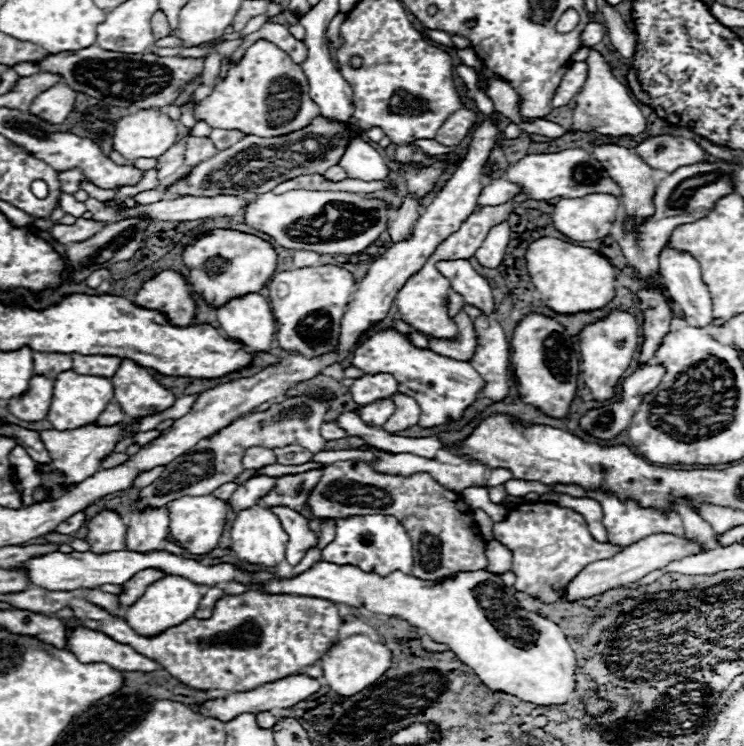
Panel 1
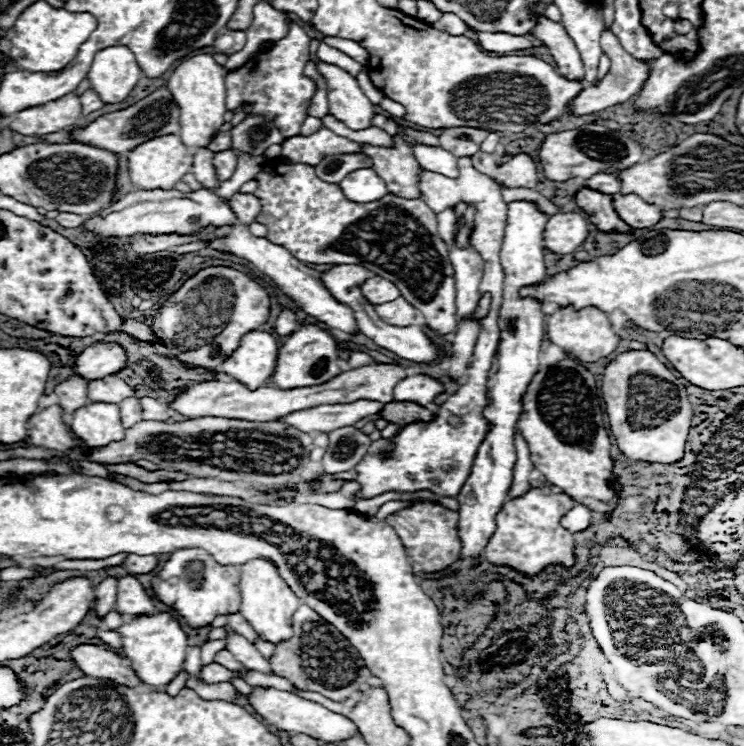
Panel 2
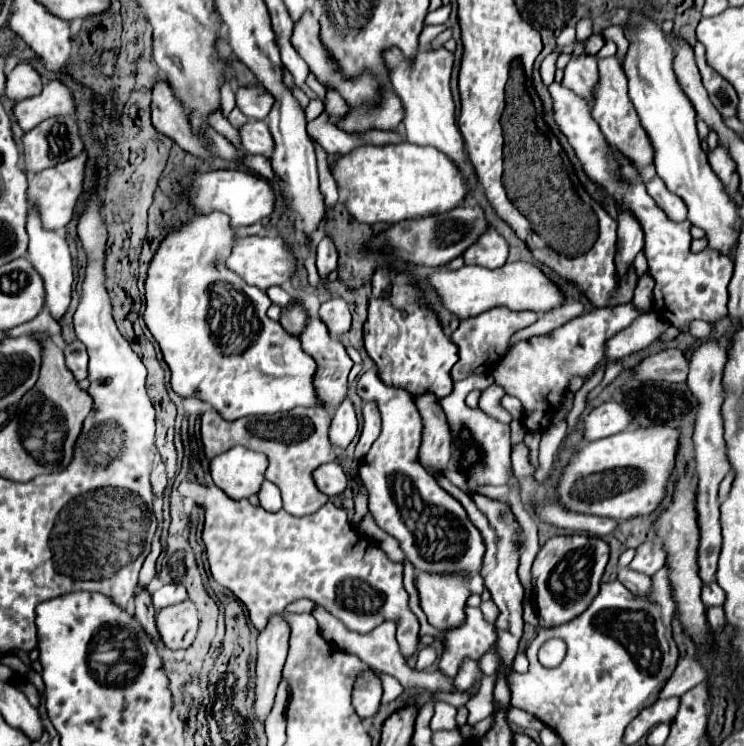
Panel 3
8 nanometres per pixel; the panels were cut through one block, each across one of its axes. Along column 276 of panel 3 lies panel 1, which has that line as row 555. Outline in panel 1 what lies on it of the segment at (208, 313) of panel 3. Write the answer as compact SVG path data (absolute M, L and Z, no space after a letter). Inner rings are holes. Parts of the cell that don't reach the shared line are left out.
M366 514L336 520L336 538L322 550L322 558L336 564L352 564L364 572L376 572L388 576L394 570L410 574L414 556L408 532L394 516Z

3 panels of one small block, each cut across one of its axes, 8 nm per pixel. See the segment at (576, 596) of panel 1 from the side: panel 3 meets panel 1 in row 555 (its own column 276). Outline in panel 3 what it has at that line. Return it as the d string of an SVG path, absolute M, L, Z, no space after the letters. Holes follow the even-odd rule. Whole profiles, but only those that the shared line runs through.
M282 614L272 616L266 630L258 634L258 658L256 658L256 696L252 712L256 720L266 724L266 718L274 706L276 688L282 678L282 668L288 654L290 628Z

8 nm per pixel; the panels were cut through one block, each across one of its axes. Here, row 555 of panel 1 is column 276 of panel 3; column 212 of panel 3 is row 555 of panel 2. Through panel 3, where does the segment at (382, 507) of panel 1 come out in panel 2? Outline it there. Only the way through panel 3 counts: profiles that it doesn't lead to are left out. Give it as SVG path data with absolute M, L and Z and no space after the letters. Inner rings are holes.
M420 500L408 508L402 508L386 518L386 522L398 532L402 538L402 544L408 550L408 556L416 564L416 568L424 574L434 574L446 570L450 564L458 560L460 554L460 540L458 540L458 512L448 510L440 504L434 504L430 500Z

